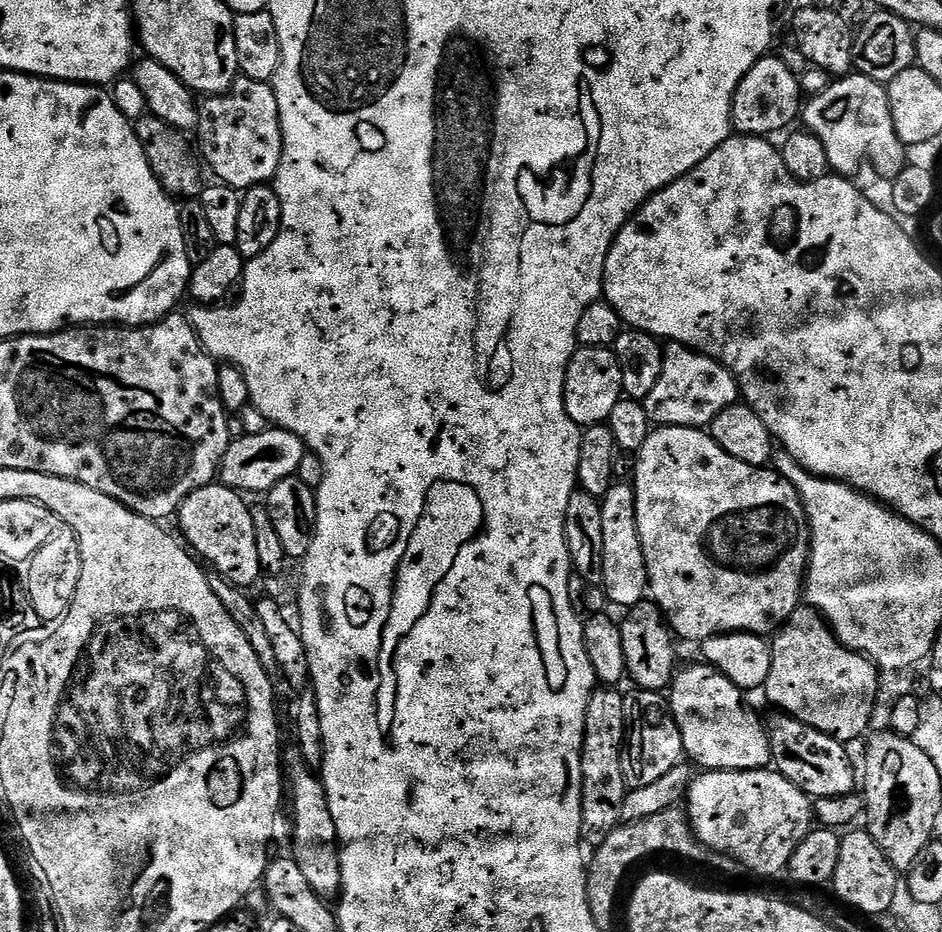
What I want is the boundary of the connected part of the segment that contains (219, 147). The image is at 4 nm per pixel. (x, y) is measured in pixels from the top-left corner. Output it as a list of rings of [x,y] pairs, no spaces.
[[[238,78],[232,84],[232,89],[223,92],[221,96],[209,96],[199,105],[200,144],[204,147],[202,160],[205,165],[212,167],[212,172],[221,184],[229,184],[237,190],[255,188],[257,184],[268,184],[275,181],[276,171],[284,153],[284,139],[280,125],[278,98],[271,83],[263,80]]]

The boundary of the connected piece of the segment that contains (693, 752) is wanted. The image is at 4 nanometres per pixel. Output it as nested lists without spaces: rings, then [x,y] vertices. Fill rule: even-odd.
[[[703,662],[681,667],[670,685],[672,713],[682,734],[684,755],[693,765],[717,772],[749,772],[772,764],[768,729],[744,705],[745,693]]]

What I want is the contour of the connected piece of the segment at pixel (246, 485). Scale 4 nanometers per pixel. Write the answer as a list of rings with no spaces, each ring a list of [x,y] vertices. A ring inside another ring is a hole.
[[[270,426],[262,434],[240,434],[228,445],[220,463],[219,483],[234,488],[241,494],[267,494],[287,476],[295,476],[306,449],[302,441],[284,428]]]

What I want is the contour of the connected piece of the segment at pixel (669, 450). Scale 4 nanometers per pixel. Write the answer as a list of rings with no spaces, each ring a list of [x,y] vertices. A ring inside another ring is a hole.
[[[656,426],[646,438],[642,454],[636,459],[634,487],[638,510],[638,538],[642,542],[642,554],[646,558],[648,591],[679,639],[681,636],[684,640],[703,642],[712,636],[720,635],[721,632],[772,634],[792,617],[794,609],[801,607],[812,534],[808,530],[808,515],[804,512],[804,504],[800,500],[798,490],[794,490],[794,486],[785,476],[778,475],[768,466],[755,468],[746,462],[738,462],[738,458],[726,454],[726,450],[722,450],[722,446],[718,446],[718,442],[714,442],[707,431],[699,428]]]

